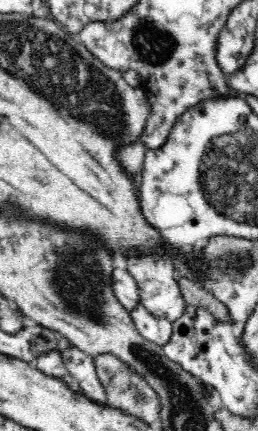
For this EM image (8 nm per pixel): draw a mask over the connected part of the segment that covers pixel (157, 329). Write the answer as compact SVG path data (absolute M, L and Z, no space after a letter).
M140 302L129 312L136 329L149 342L163 346L173 334L173 325L165 319L152 315Z

